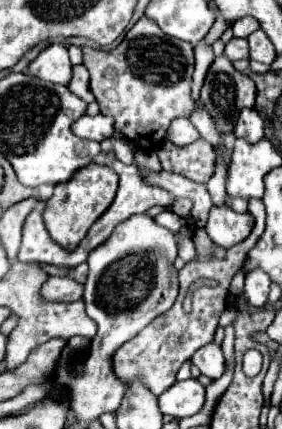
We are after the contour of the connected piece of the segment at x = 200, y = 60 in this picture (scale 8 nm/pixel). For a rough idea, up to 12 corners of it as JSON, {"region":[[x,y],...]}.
{"region":[[202,40],[194,46],[194,100],[214,60],[212,46]]}

